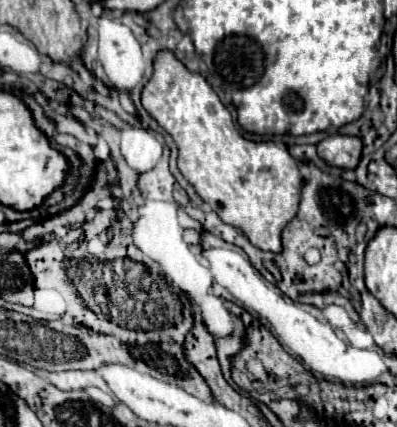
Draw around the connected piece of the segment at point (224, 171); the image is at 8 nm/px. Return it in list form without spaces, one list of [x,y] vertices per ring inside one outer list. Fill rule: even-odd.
[[[171,52],[157,54],[153,64],[153,76],[143,88],[141,102],[143,108],[149,112],[149,116],[175,140],[179,152],[177,166],[185,176],[185,180],[201,196],[201,200],[207,202],[225,224],[237,226],[253,246],[267,252],[281,252],[283,250],[281,232],[287,226],[287,222],[295,218],[303,186],[297,160],[291,158],[289,150],[275,142],[257,144],[241,138],[233,126],[229,110],[221,104],[221,100],[217,98],[213,88],[205,82],[205,78],[189,72],[185,64],[179,62]]]

